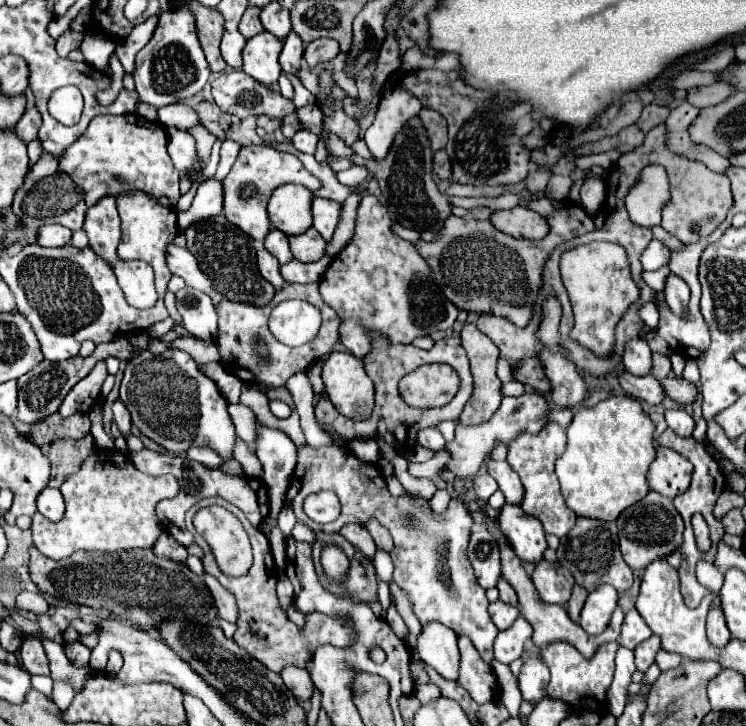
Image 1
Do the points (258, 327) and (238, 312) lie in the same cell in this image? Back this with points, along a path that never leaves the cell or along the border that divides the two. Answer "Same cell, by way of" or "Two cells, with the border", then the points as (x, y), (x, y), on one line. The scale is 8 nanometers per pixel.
Same cell, by way of (250, 316)

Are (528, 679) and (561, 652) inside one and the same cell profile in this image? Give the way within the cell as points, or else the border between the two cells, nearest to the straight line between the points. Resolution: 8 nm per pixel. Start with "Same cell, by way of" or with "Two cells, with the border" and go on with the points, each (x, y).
Two cells, with the border (538, 652), (542, 657), (542, 660), (545, 662), (545, 665), (549, 668), (550, 671), (550, 681), (546, 690), (546, 696)

